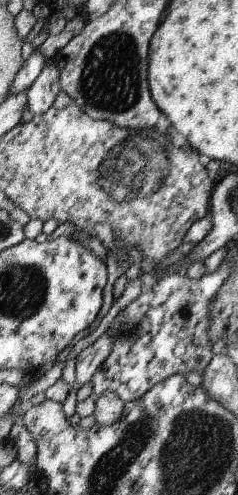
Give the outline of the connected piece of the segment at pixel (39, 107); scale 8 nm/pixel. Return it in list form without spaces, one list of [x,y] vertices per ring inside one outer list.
[[[52,61],[50,66],[43,70],[39,79],[33,84],[33,87],[28,91],[29,109],[34,114],[44,114],[52,108],[59,97],[62,86],[62,71],[58,65]]]

